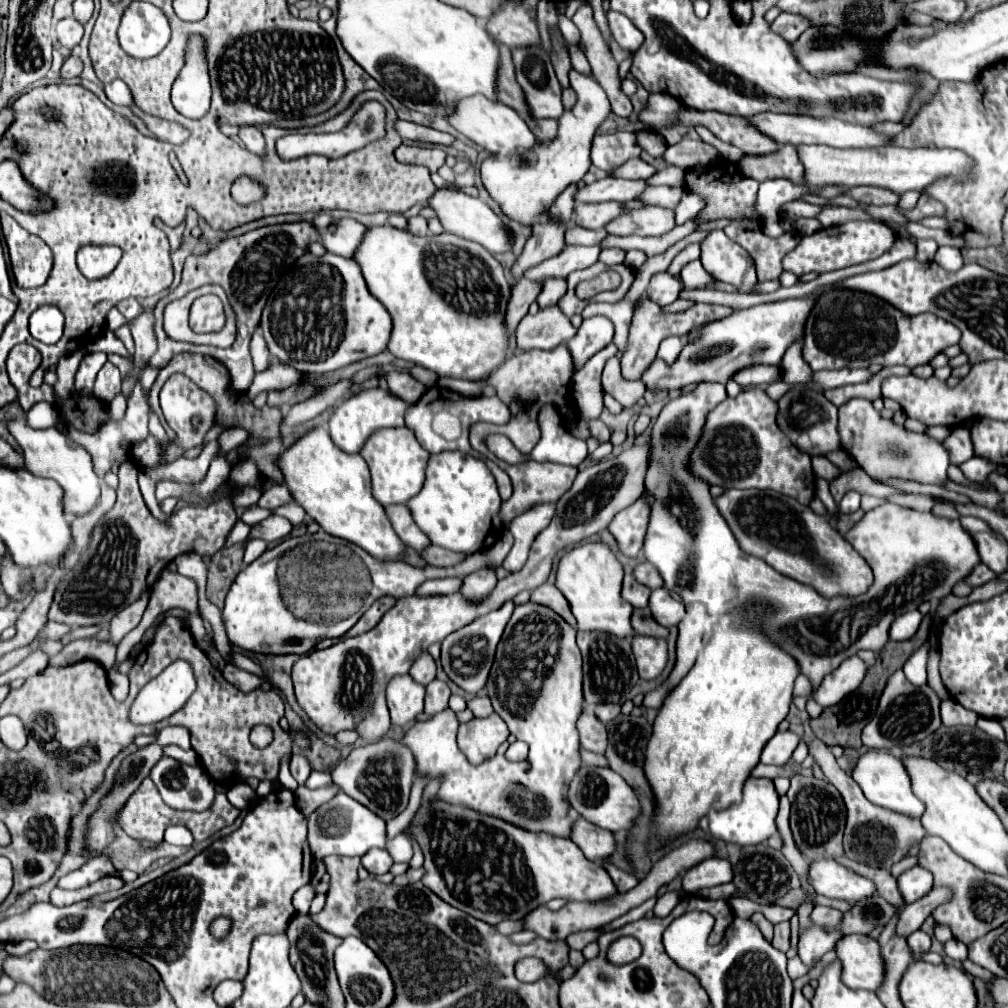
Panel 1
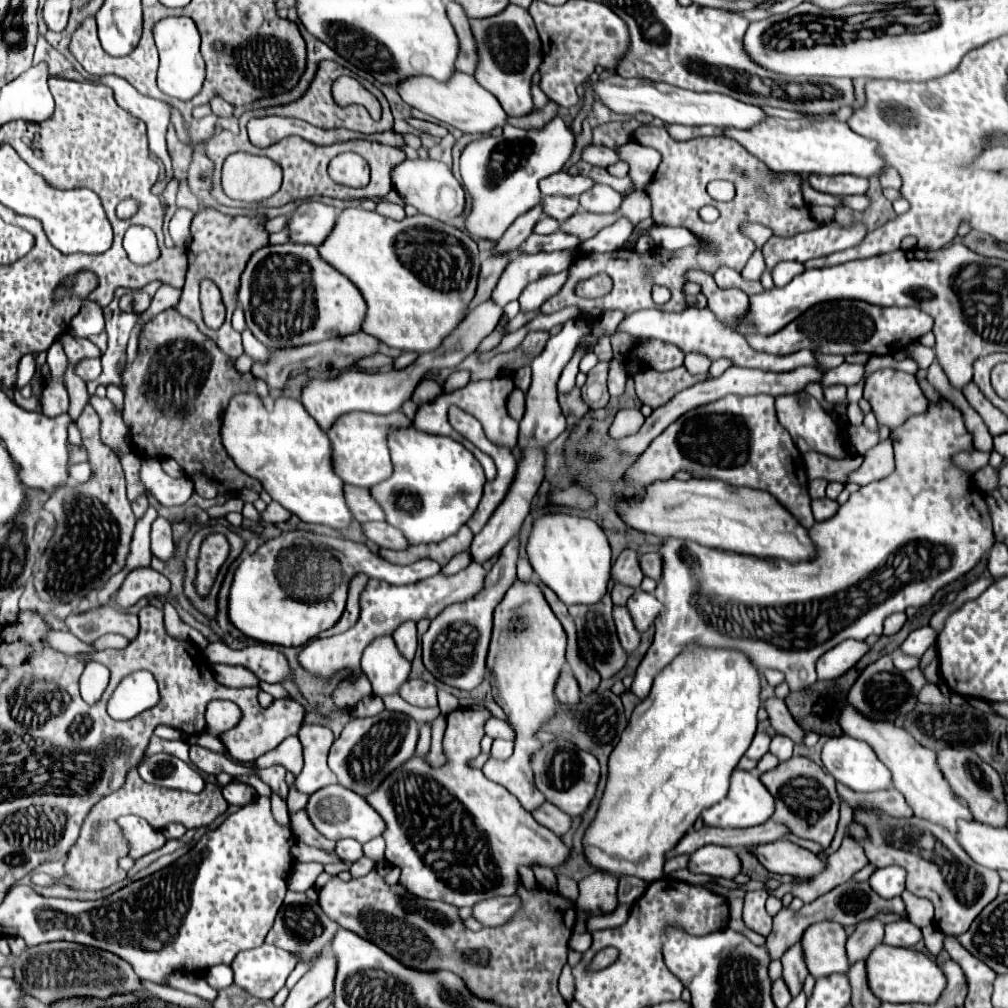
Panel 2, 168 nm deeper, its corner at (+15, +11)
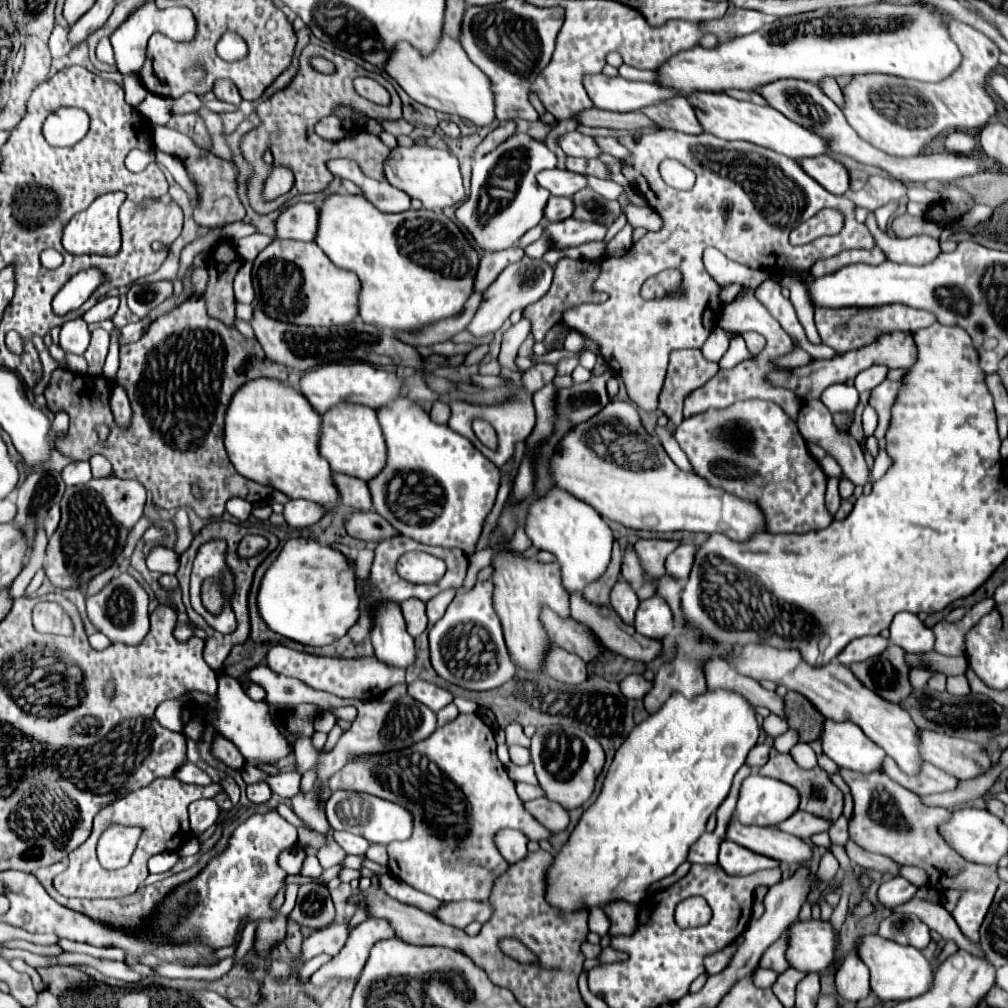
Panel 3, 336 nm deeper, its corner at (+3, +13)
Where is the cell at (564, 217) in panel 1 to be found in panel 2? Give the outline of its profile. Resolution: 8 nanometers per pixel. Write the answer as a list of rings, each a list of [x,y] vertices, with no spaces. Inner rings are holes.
[[[535,205],[533,209],[529,209],[527,213],[523,213],[521,217],[517,217],[517,221],[505,231],[505,235],[499,239],[497,247],[495,247],[495,253],[513,253],[517,251],[525,241],[527,237],[533,233],[533,227],[535,223],[543,217],[543,205]]]

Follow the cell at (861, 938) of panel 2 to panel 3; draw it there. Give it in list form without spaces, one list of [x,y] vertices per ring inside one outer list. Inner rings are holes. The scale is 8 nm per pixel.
[[[855,951],[847,955],[843,965],[835,973],[835,989],[841,999],[851,1003],[859,1003],[867,995],[871,995],[869,969],[861,965],[861,959],[857,959]]]

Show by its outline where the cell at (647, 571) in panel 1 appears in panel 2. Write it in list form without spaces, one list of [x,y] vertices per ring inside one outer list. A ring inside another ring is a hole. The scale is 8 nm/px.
[[[645,553],[645,555],[641,555],[639,557],[639,565],[641,565],[641,571],[647,577],[651,577],[655,581],[661,579],[661,555],[659,553]]]

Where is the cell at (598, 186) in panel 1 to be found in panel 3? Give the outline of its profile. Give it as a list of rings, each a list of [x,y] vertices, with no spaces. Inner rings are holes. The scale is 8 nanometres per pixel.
[[[547,169],[537,175],[537,183],[547,189],[551,195],[561,195],[561,197],[571,197],[579,189],[587,185],[583,175],[571,173],[567,169]]]

